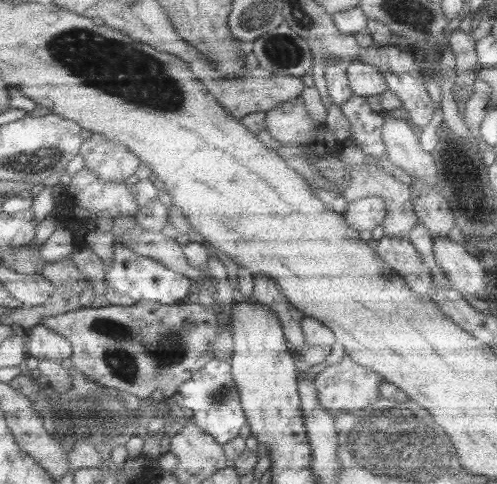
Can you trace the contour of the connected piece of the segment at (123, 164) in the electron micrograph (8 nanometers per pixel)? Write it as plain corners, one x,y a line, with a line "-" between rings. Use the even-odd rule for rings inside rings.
93,134
83,142
81,158
105,182
123,182
131,178
143,164
127,146
113,144
101,134

